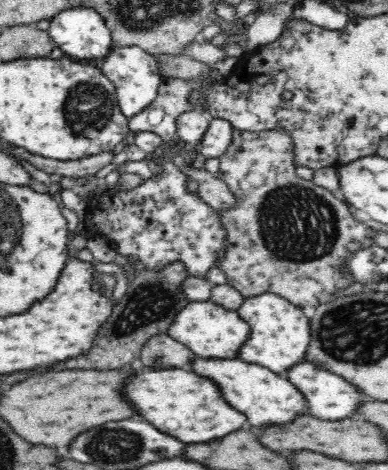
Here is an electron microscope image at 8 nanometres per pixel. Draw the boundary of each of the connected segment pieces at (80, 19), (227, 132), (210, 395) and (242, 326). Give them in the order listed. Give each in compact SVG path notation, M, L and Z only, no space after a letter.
M72 8L50 22L49 35L68 57L96 62L112 52L112 31L91 8Z
M214 117L210 122L206 135L202 138L202 142L195 146L200 160L216 158L224 154L228 150L228 146L232 144L232 136L235 132L230 121Z
M144 368L140 380L132 384L132 400L136 400L136 408L140 408L142 416L148 416L152 424L164 428L164 432L172 432L172 436L178 436L184 442L212 442L248 424L246 416L226 402L218 382L208 376L200 376L196 372L186 372L180 368Z
M212 300L192 301L184 308L184 312L179 314L180 316L176 316L176 322L172 324L172 332L168 334L176 336L176 340L190 346L190 350L196 352L198 358L238 358L240 348L243 348L252 336L252 325L248 324L240 313Z

